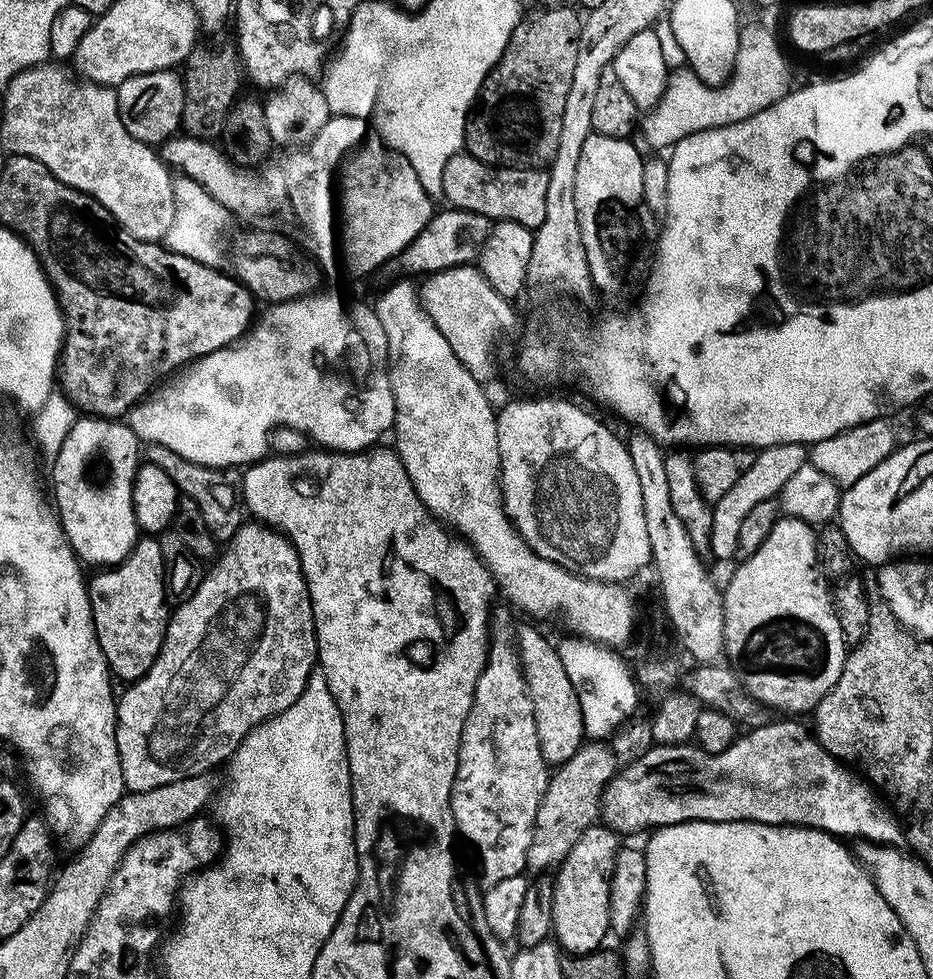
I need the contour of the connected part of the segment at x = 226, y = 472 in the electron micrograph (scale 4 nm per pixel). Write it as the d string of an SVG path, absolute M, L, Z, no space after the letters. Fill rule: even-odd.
M149 444L146 448L147 463L162 466L170 478L174 478L181 493L194 502L198 502L198 510L202 510L202 519L206 522L209 535L217 542L227 542L246 523L244 507L244 478L239 467L211 468L190 462L182 458L182 454L174 454L174 450L166 450L166 446Z

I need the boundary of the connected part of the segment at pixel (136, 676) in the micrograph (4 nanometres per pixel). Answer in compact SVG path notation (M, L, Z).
M155 535L137 539L136 547L122 563L97 572L100 573L88 580L88 592L92 595L92 617L96 619L100 645L108 659L109 671L117 681L140 680L154 666L162 650L170 619L170 597L165 587L165 567L159 539Z

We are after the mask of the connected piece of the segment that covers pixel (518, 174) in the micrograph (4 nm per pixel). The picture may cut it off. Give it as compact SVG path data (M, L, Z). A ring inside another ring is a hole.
M461 150L456 153L454 158L450 158L450 162L446 162L446 170L442 174L442 186L444 187L442 196L443 199L448 199L447 203L453 208L461 208L462 210L470 210L474 214L482 214L487 220L509 220L510 222L518 222L522 226L531 228L533 230L542 226L542 222L546 222L546 188L548 186L548 173L540 166L497 166L494 164L487 164L478 158L474 157L467 150Z

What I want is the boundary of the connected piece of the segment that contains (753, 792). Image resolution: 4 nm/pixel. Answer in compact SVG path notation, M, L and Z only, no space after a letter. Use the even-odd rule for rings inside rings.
M776 718L771 723L745 731L734 743L726 750L722 750L718 754L710 754L704 752L695 743L686 744L656 744L648 749L648 752L634 761L628 767L621 767L616 775L605 787L602 801L602 820L607 827L611 828L617 834L625 834L624 832L640 832L643 828L647 830L655 830L664 828L667 824L685 824L691 820L705 820L711 824L718 822L734 822L735 820L753 820L759 824L778 824L781 826L799 826L801 828L819 828L821 832L827 832L828 835L837 838L845 838L844 836L861 836L859 839L864 842L874 844L882 844L885 846L899 845L902 840L902 828L896 825L896 820L892 817L892 812L883 804L885 801L879 795L872 796L873 789L855 771L851 772L851 767L842 766L841 761L835 756L830 755L823 748L819 740L811 731L808 732L799 724L796 718Z

